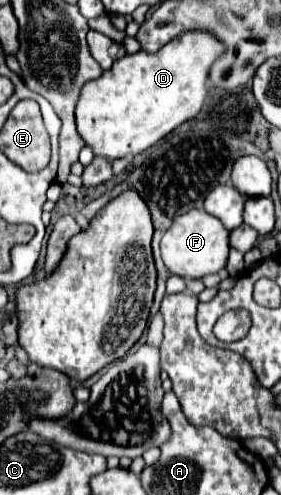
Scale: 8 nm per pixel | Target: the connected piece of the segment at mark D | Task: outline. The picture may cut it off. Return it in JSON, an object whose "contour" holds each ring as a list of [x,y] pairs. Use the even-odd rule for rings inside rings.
{"contour":[[[186,32],[154,54],[140,50],[122,56],[98,80],[84,84],[76,106],[80,138],[92,148],[94,156],[108,160],[148,150],[200,112],[208,94],[208,68],[222,52],[224,46],[210,32]]]}

